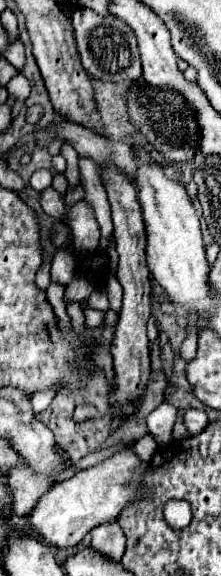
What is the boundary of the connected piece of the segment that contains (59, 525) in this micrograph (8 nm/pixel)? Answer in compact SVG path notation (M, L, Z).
M132 450L114 454L98 466L86 468L74 474L68 480L56 482L50 492L46 492L36 508L32 510L32 530L38 532L44 542L56 546L58 550L76 546L80 540L88 536L88 532L104 522L112 522L118 518L120 510L136 498L136 490L140 486L140 474L144 466L134 456Z

